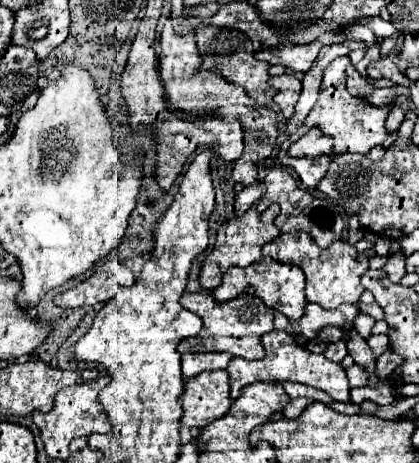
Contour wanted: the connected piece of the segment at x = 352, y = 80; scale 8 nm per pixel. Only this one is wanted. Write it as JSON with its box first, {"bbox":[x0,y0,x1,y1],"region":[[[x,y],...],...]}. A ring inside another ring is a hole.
{"bbox":[346,67,376,97],"region":[[[348,67],[346,85],[348,85],[348,91],[354,93],[356,97],[368,97],[370,93],[376,91],[376,87],[366,77],[362,77],[354,67]]]}

